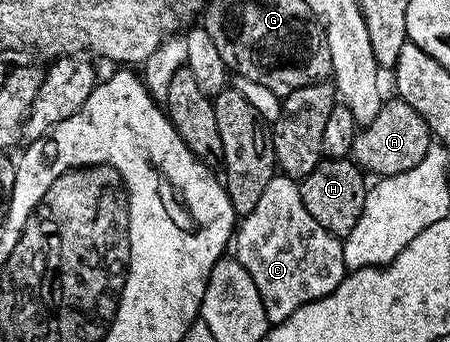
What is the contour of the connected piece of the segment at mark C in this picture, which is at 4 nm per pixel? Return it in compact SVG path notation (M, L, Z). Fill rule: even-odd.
M277 173L266 185L254 212L243 216L234 235L234 255L256 284L269 324L284 323L289 315L304 304L328 296L344 280L348 270L345 265L343 242L330 234L310 216L302 202L299 182L283 173Z

